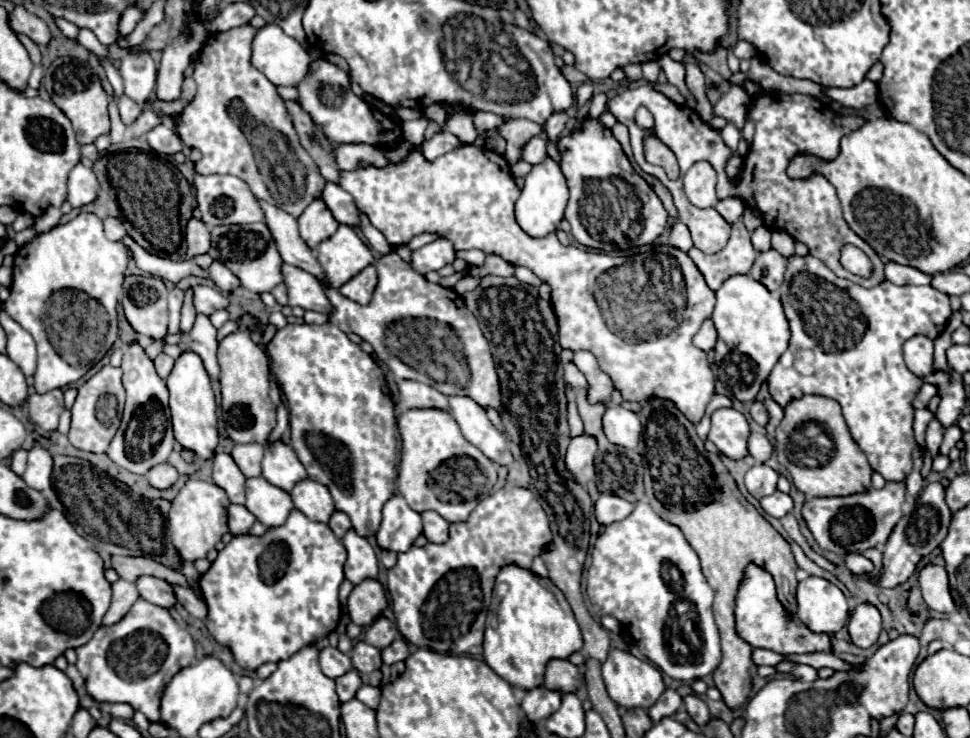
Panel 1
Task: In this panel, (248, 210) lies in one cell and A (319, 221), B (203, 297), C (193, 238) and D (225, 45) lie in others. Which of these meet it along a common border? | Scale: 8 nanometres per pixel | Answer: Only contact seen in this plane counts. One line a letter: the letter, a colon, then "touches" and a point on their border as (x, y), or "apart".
A: apart
B: apart
C: touches (205, 223)
D: touches (233, 176)

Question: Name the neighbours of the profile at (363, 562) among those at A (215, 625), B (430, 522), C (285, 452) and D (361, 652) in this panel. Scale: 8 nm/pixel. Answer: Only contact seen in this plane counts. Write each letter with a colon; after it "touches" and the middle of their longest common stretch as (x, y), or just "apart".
A: touches (347, 557)
B: apart
C: apart
D: apart

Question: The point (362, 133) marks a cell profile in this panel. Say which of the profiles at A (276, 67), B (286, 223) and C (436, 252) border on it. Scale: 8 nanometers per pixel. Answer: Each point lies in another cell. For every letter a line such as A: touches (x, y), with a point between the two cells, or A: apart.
A: touches (304, 76)
B: apart
C: apart

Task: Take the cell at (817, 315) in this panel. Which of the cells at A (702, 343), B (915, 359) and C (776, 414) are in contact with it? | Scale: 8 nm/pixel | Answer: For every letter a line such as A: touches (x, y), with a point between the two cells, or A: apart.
A: apart
B: touches (903, 357)
C: touches (776, 402)

